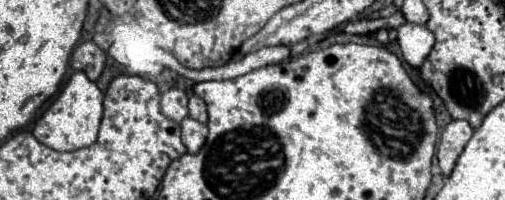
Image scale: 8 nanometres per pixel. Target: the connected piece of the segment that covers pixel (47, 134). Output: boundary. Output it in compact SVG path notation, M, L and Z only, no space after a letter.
M76 71L66 83L66 87L62 89L62 93L58 95L58 99L34 123L34 129L32 129L34 137L42 145L56 151L76 151L92 145L96 141L98 127L102 121L102 99L104 99L104 93L96 87L96 83L90 81L86 73Z

